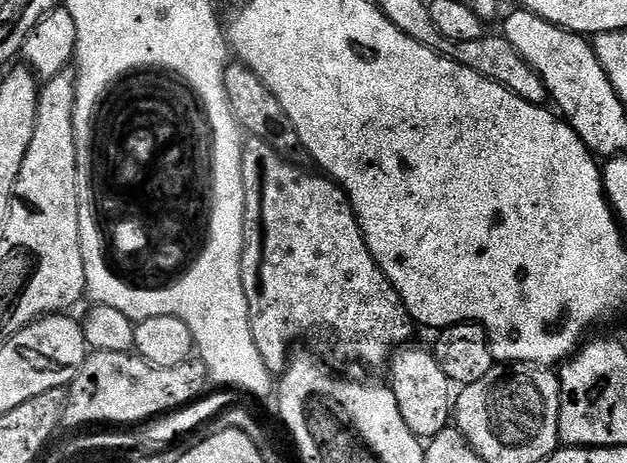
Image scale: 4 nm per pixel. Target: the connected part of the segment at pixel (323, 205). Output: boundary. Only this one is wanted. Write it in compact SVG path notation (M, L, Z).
M269 153L262 159L262 268L258 271L258 295L251 294L250 319L252 337L255 338L256 348L262 358L262 366L270 373L281 373L288 366L288 354L286 350L293 345L297 339L311 339L318 346L319 356L327 355L330 359L342 363L345 359L355 359L366 367L385 368L392 356L399 349L405 348L411 342L410 339L416 330L414 318L408 313L404 301L398 295L397 289L388 281L388 277L378 268L378 262L372 257L368 245L362 236L362 230L358 224L358 218L354 216L354 210L350 204L350 198L345 191L329 177L321 174L309 175L290 163L285 163L283 156L278 153Z

